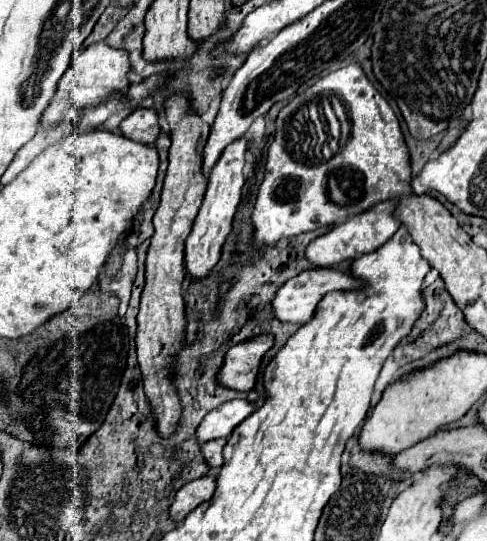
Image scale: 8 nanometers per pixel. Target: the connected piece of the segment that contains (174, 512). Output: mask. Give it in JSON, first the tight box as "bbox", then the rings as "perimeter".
{"bbox":[170,477,216,521],"perimeter":[[[200,477],[196,481],[184,485],[176,493],[176,499],[170,507],[170,517],[174,521],[184,521],[192,509],[210,501],[214,491],[216,491],[216,477]]]}

